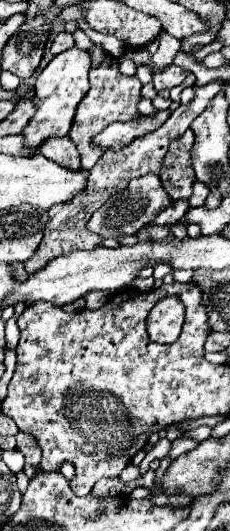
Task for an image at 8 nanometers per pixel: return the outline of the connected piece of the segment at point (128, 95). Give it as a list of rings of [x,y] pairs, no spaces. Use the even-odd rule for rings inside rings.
[[[108,56],[102,66],[90,70],[90,90],[88,94],[84,96],[84,100],[80,102],[78,110],[76,110],[76,116],[74,116],[74,122],[72,122],[72,130],[70,130],[70,140],[76,144],[78,152],[80,152],[80,158],[82,158],[82,166],[86,170],[90,170],[98,158],[102,156],[100,148],[96,148],[92,144],[92,138],[102,132],[108,124],[112,122],[130,122],[134,118],[138,118],[138,102],[140,102],[140,80],[136,76],[124,76],[118,72],[118,60]]]

